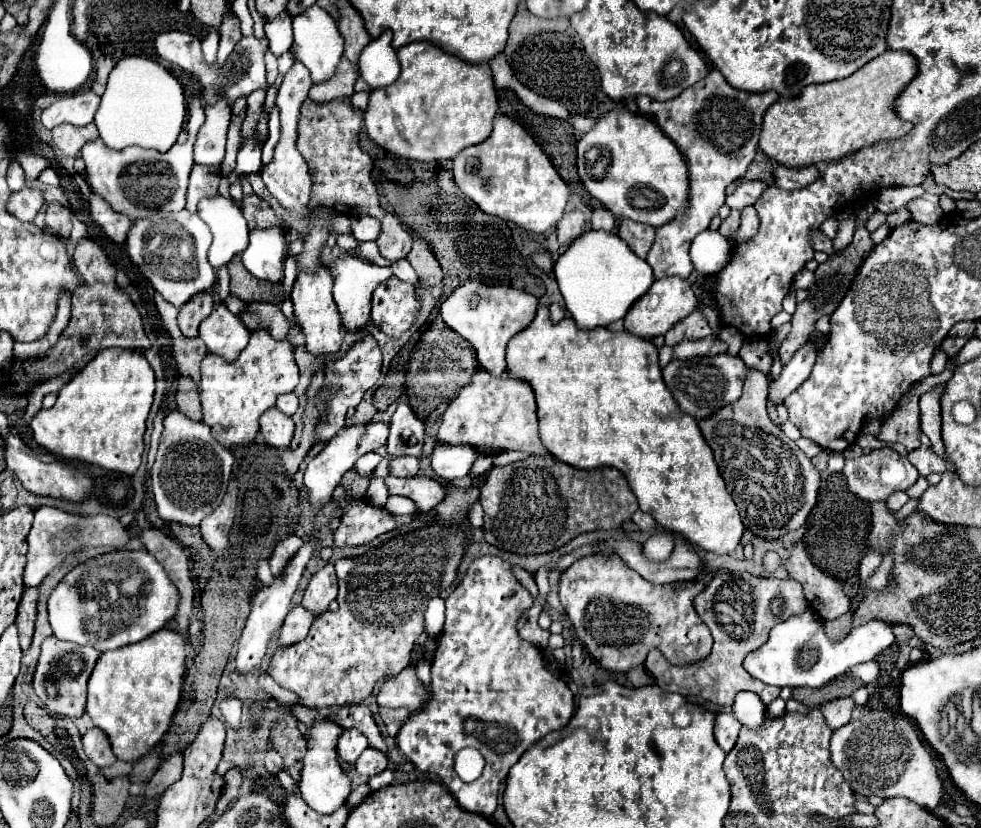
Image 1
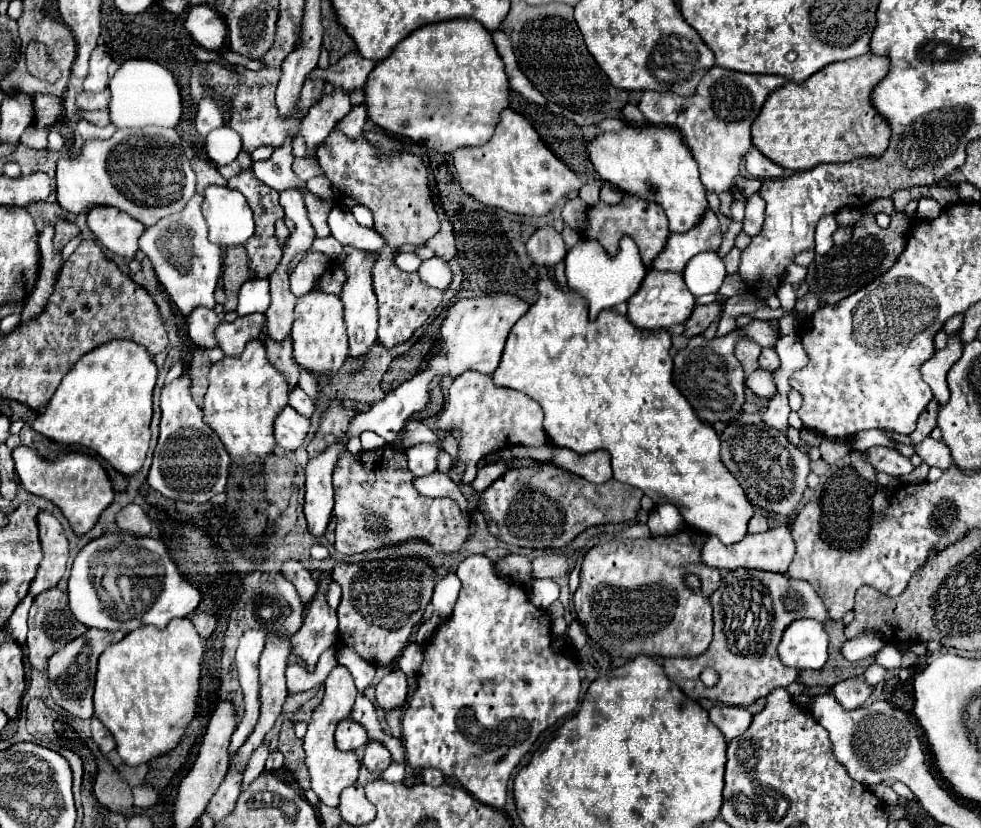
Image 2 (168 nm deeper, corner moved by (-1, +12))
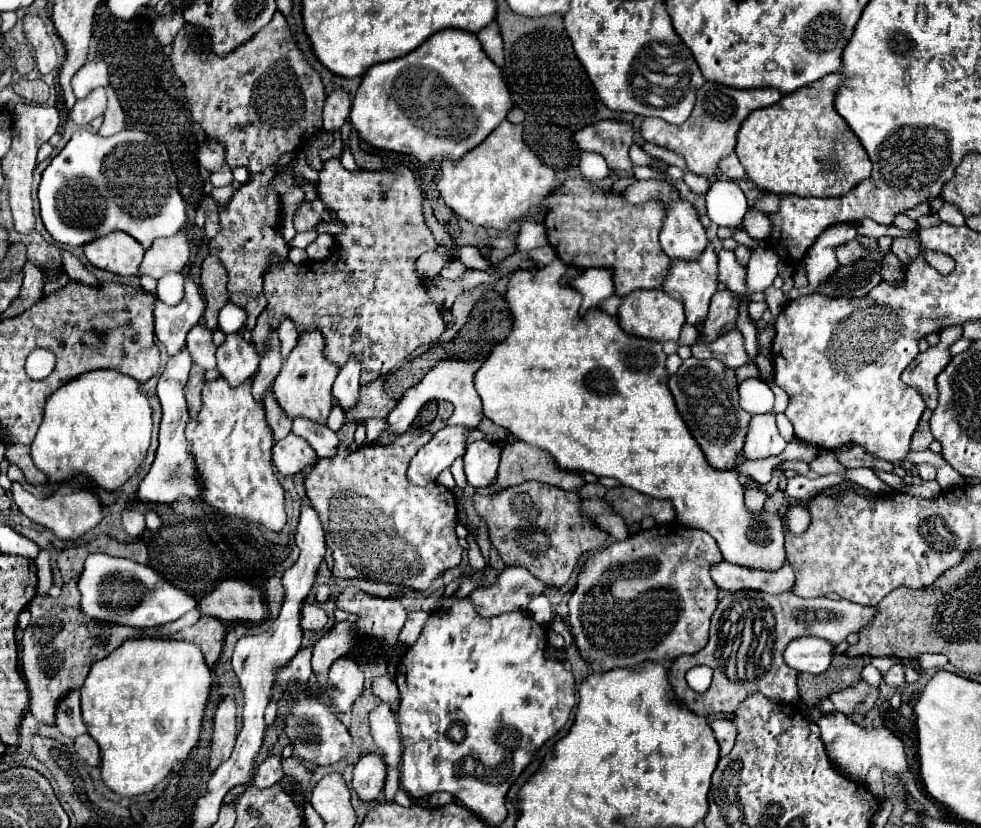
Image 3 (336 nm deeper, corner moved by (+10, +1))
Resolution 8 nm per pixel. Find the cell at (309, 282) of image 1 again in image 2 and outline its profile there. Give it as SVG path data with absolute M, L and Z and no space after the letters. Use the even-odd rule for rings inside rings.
M310 291L306 297L298 299L296 321L292 327L292 347L294 363L310 373L330 377L340 371L348 357L348 335L344 325L344 305L336 295Z

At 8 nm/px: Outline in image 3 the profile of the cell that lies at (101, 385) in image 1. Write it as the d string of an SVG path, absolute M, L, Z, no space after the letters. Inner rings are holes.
M91 370L91 374L81 374L79 378L73 378L71 382L67 382L67 386L55 390L55 394L51 398L47 398L45 402L45 416L43 416L43 422L39 426L39 432L31 444L31 458L35 462L35 466L47 474L49 480L55 480L55 482L61 482L61 480L69 480L73 474L77 472L85 472L89 474L89 478L93 478L101 488L105 490L117 490L121 488L133 474L135 470L139 468L141 460L145 458L147 454L147 448L149 448L149 438L151 438L151 408L149 408L149 402L145 400L145 394L141 392L141 384L135 382L135 378L127 378L127 374L119 374L117 370Z

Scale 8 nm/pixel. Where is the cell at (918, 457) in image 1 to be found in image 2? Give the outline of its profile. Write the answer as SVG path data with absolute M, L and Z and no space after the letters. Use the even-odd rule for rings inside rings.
M924 439L922 443L914 445L916 453L920 455L920 459L924 463L928 463L930 467L940 467L940 469L948 469L952 465L952 455L950 449L942 443L942 441L934 441L934 439Z

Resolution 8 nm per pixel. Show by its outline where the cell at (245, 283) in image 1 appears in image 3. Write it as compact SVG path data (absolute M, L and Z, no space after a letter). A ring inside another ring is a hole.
M209 254L201 264L201 288L205 292L207 302L205 326L209 330L215 330L219 310L227 304L229 294L227 294L227 270L213 254Z

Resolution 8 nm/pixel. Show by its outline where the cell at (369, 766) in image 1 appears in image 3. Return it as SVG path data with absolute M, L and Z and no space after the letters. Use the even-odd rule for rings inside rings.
M365 754L353 770L353 788L361 800L371 802L379 796L385 782L385 762L379 754Z

